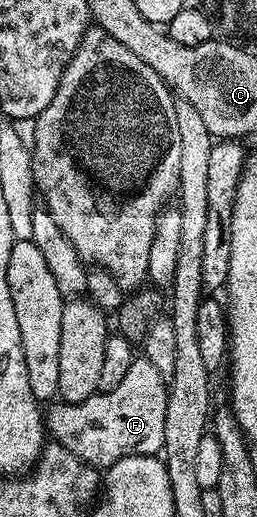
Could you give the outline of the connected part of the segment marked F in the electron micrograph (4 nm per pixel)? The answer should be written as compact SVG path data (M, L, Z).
M142 355L133 356L130 371L126 371L122 383L118 383L114 391L109 393L97 391L93 397L80 405L53 404L51 406L53 409L47 410L46 413L47 436L55 444L66 447L66 451L78 455L78 459L97 467L109 467L126 456L157 456L164 447L167 393L166 379L154 367L154 363L150 363Z

